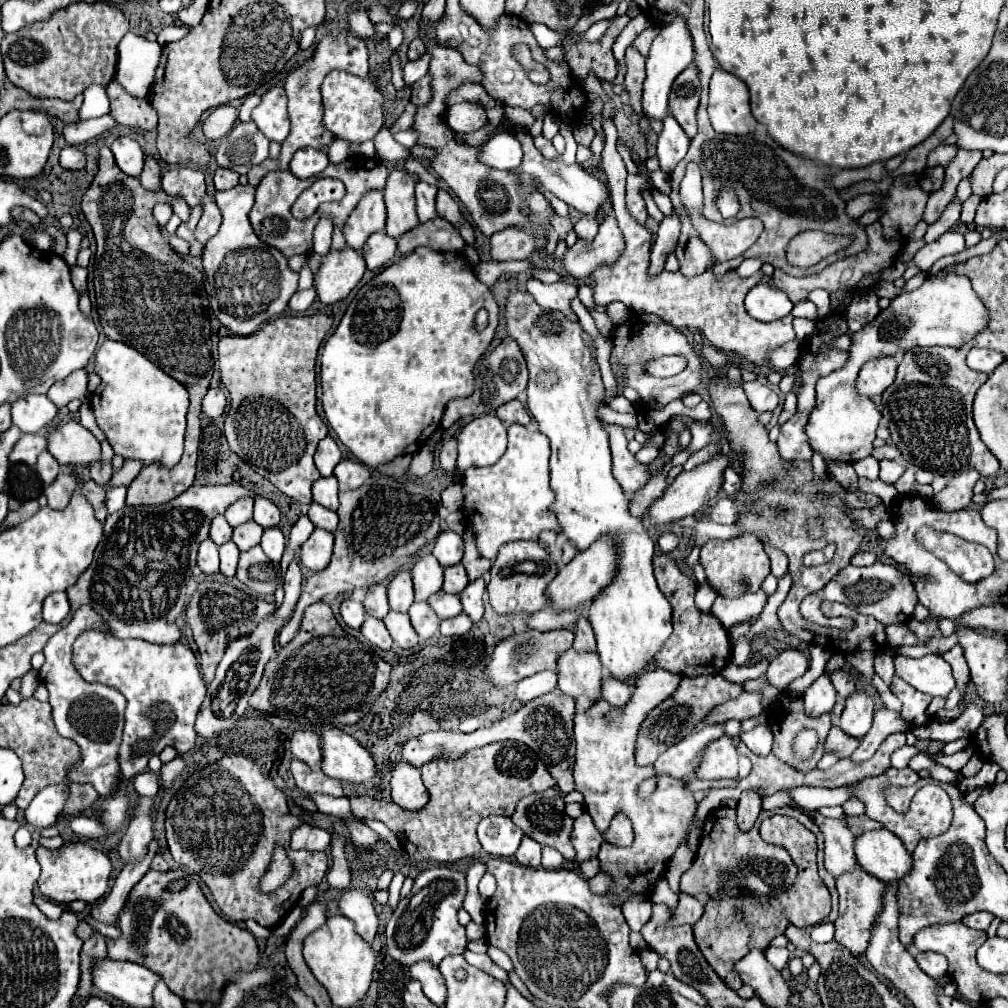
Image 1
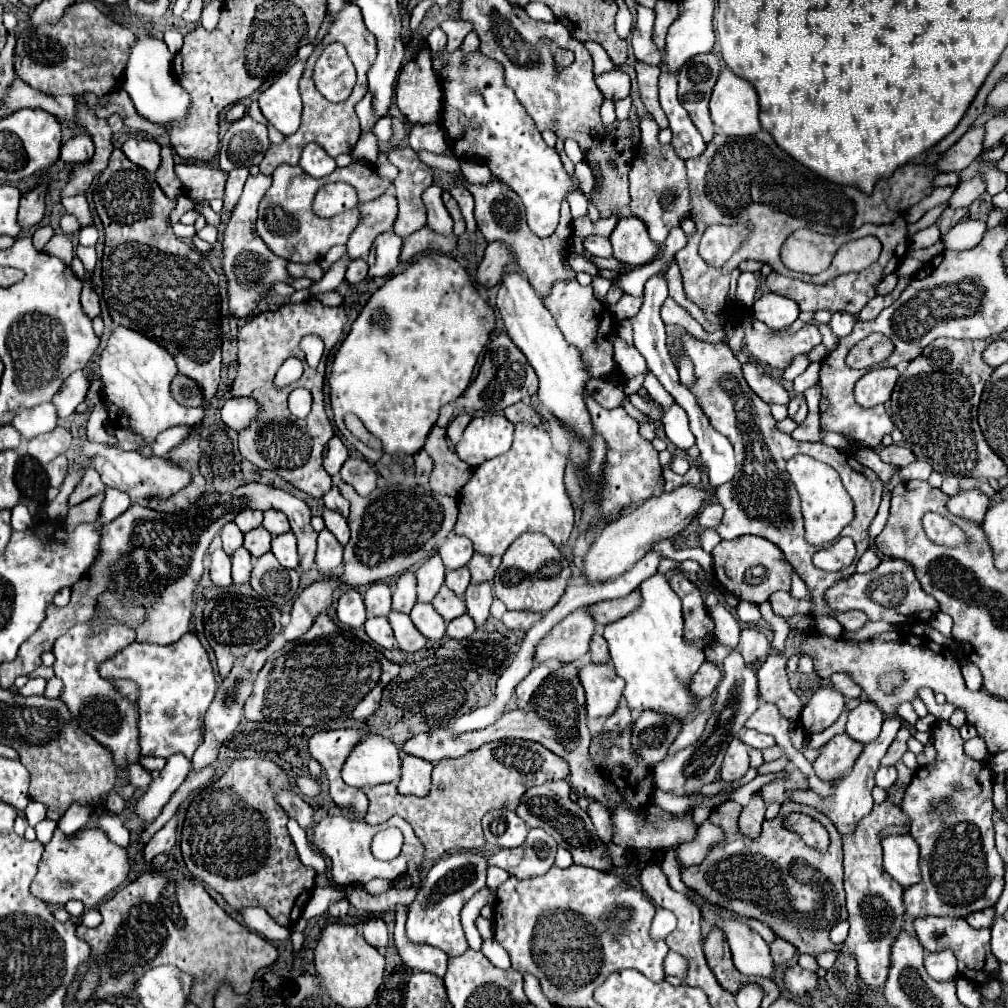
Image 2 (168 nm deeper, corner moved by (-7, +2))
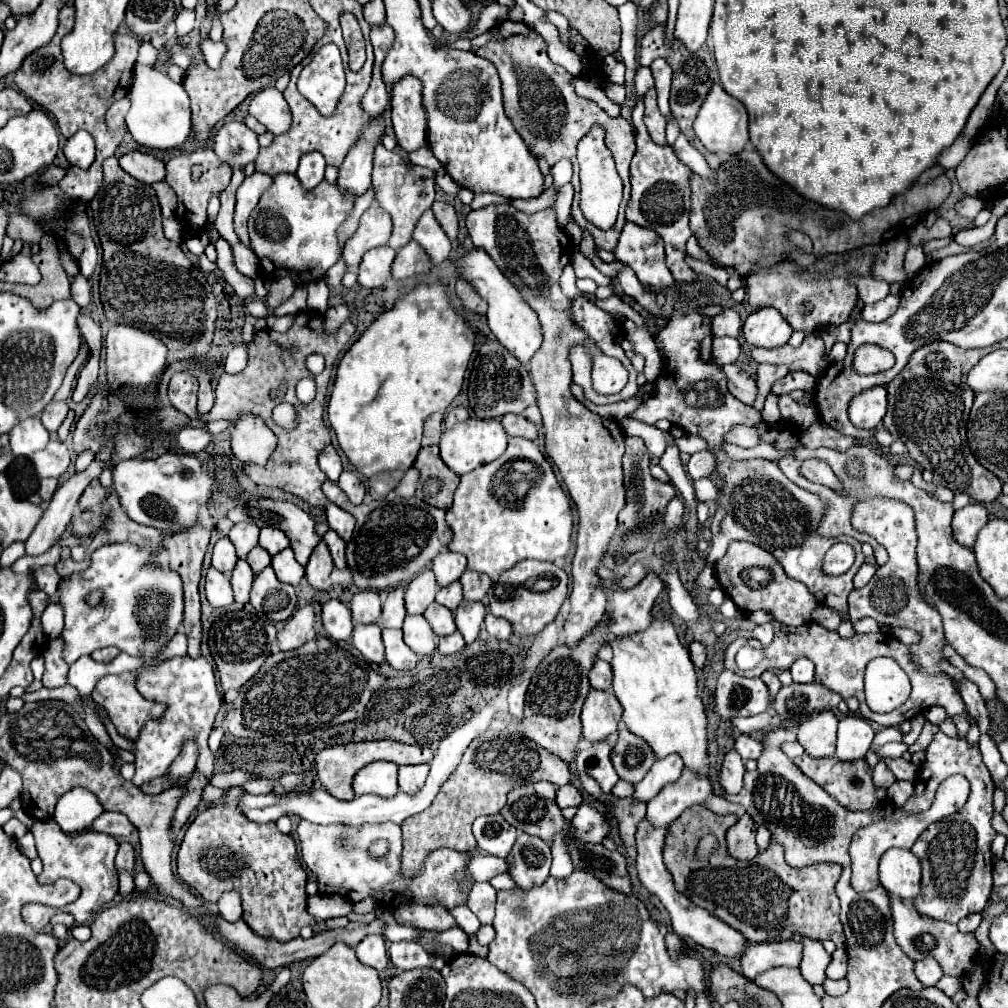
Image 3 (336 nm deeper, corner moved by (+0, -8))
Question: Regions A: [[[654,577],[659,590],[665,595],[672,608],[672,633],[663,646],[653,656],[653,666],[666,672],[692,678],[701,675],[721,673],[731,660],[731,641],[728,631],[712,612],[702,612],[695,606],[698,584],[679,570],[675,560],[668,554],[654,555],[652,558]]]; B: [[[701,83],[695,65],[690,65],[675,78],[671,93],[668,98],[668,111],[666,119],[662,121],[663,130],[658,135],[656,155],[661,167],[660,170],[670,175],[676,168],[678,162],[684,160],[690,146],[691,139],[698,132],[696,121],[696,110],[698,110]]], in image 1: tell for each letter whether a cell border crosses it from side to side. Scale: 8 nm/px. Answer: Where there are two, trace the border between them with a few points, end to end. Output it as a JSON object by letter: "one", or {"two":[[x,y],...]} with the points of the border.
{"A":"one","B":{"two":[[669,114],[679,126],[690,139]]}}

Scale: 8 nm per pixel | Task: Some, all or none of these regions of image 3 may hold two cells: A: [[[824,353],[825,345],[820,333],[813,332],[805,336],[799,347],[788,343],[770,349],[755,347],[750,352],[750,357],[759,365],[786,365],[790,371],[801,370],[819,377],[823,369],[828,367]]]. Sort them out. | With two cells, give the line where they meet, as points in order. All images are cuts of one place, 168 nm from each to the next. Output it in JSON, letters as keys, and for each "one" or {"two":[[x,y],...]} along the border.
{"A":"one"}

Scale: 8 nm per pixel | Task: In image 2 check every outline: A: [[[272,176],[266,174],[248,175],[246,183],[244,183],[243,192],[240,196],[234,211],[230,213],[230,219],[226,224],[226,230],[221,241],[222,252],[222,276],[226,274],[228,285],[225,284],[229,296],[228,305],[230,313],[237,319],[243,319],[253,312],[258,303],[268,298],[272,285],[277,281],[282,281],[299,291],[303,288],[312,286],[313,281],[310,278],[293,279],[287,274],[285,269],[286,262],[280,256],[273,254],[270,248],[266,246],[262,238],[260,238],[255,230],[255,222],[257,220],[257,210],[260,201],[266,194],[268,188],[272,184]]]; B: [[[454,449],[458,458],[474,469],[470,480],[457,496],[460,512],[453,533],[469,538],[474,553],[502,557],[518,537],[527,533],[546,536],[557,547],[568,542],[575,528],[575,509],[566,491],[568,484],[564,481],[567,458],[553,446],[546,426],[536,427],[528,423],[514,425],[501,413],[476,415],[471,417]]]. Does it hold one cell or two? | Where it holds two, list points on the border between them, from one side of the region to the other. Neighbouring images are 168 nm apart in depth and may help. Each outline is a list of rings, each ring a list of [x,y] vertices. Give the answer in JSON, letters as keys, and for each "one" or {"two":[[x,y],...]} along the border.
{"A":"one","B":{"two":[[515,425],[509,448],[474,468]]}}

